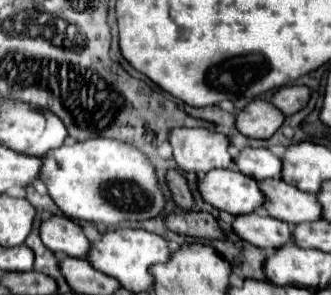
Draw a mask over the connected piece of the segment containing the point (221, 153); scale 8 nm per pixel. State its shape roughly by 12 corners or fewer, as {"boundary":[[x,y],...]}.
{"boundary":[[172,129],[182,171],[202,177],[230,167],[228,137],[210,129]]}

